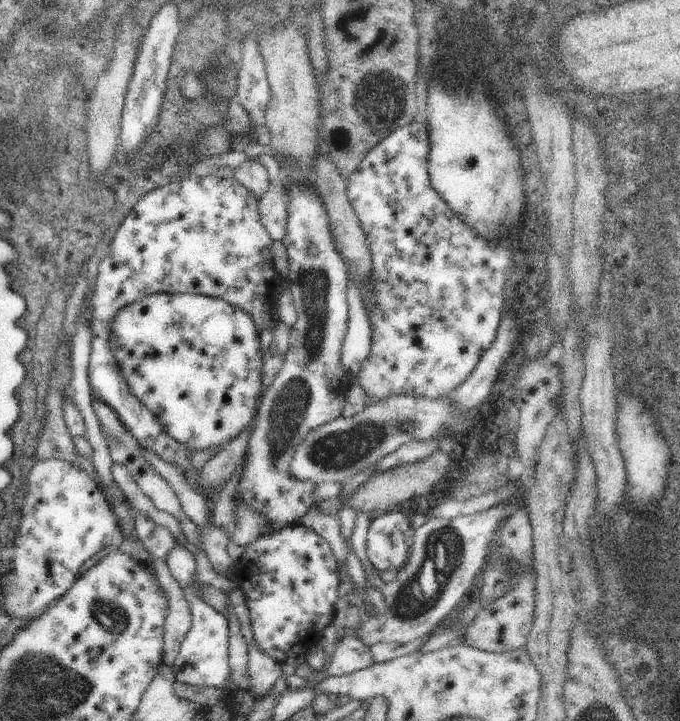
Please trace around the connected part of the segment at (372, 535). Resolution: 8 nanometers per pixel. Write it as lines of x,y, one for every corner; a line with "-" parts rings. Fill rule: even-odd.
395,509
375,516
365,543
368,560
375,570
400,572
409,559
414,535
409,518

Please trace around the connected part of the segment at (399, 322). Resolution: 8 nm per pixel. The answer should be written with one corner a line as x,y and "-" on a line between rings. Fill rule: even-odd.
421,118
414,121
406,128
399,128
396,132
389,134
378,146
375,146
360,163
360,166
348,177
347,197
357,212
362,230
366,233
367,246
372,253
371,275
369,284
371,288
376,288
373,292
371,305
365,308
371,324
371,347
368,358
361,362
361,367
355,374
358,384
362,386
366,396
366,406
388,398
390,395
414,395
438,399
439,396
447,395
458,388
468,375
476,368
480,357
484,351
493,343
496,331
504,312
504,284
506,284
506,268
512,262
512,246
510,240
491,241
488,243
485,238
475,233
463,220
460,220
442,197
432,188
430,175
427,169
428,153
430,152
429,132
427,123

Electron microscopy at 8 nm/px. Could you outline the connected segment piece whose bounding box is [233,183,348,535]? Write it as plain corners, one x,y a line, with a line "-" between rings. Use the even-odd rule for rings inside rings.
294,183
291,187
287,188
285,191
285,196
287,198
287,225
286,232
282,236
281,240
286,247
287,252
287,270
286,275
288,276
288,282
290,282
290,288
293,296
293,303
295,309
297,310
297,321
291,326
290,336
289,336
289,347
286,351
286,360
283,362
283,365
277,375
274,377
274,380
271,385
265,390
264,394
261,396
261,402
257,408
257,415
255,416
255,425
252,429
247,451
245,454
245,463
243,464
243,472
240,475
240,480
238,486
236,486
236,491
234,493
234,508
236,510
236,505
240,502
246,503
251,509
254,509
256,512
259,512
267,522
267,527
263,530
262,535
269,535
272,533
277,533
286,527
290,527
294,524
298,524
299,520
308,514
309,509
314,506
319,506
315,501
315,492
320,486
318,483
312,482
310,480
299,481
291,475
290,465
292,462
292,457
296,452
296,447
309,435
310,431
314,431
317,428
320,428
323,424
332,422
341,416
342,407
344,404
345,397
340,390
340,384
342,384
342,376
344,376
345,370
342,368
340,355
341,355
341,346
343,345
343,340
345,339
347,330
348,330
348,302
346,301
346,282
347,282
347,273
348,268
343,256
340,252
337,251
335,240
333,239
333,234
331,233
331,224
329,221
329,216
324,204
324,201
321,199
321,196
317,193
315,186
312,184
306,183

